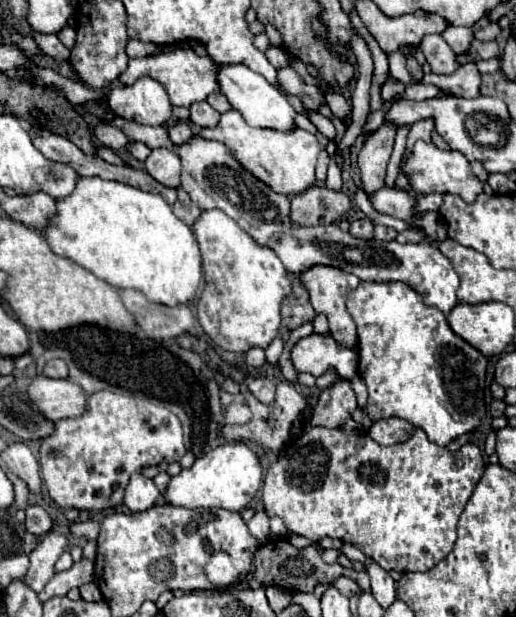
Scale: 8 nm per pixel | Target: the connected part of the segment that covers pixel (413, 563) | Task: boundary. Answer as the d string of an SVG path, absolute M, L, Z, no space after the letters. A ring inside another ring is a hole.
M310 428L308 432L304 432L288 450L282 452L282 456L276 460L276 464L272 464L266 472L266 478L264 478L264 492L262 492L262 500L264 500L264 506L266 506L266 514L268 516L280 516L288 528L288 532L292 534L300 534L300 536L306 536L310 538L312 542L318 542L320 538L324 536L330 536L330 538L338 538L342 542L350 542L354 546L358 546L368 558L376 560L384 570L396 570L396 572L424 572L424 570L430 570L434 568L442 558L446 558L456 542L456 522L476 486L476 482L480 480L482 472L484 472L484 456L480 452L478 446L474 444L466 444L462 446L458 452L448 452L446 448L438 446L438 444L432 444L424 430L416 428L412 438L408 438L408 442L402 442L402 444L392 444L392 446L380 446L378 442L374 442L372 438L368 438L368 434L348 434L344 432L342 428Z

